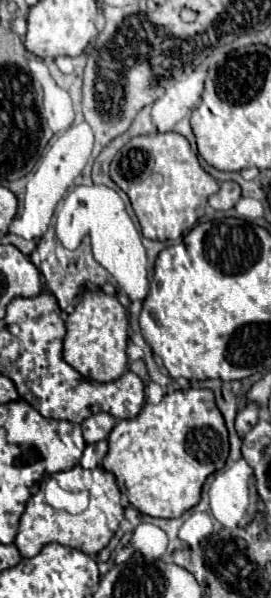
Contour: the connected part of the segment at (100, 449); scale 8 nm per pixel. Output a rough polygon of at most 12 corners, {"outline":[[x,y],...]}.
{"outline":[[107,441],[87,445],[81,457],[83,469],[99,467],[107,455]]}

